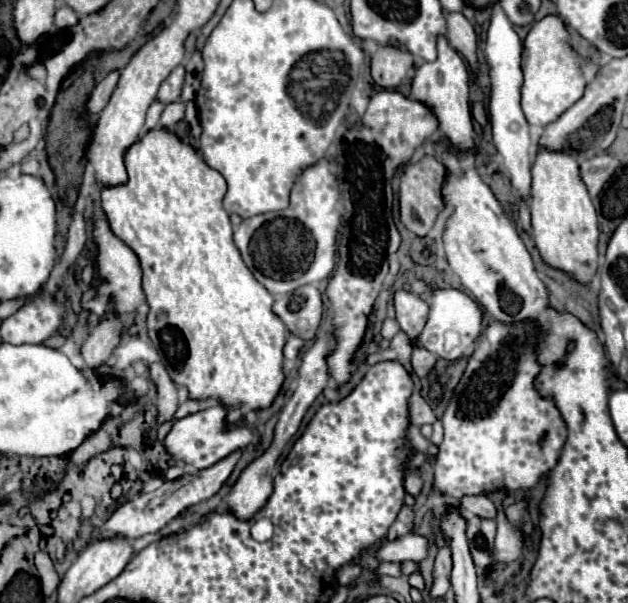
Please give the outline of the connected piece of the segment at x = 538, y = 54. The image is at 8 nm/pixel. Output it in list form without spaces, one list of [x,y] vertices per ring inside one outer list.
[[[545,16],[531,26],[523,44],[523,86],[521,108],[531,126],[547,126],[555,122],[567,108],[571,108],[585,90],[581,60],[569,46],[567,24],[561,16]]]

